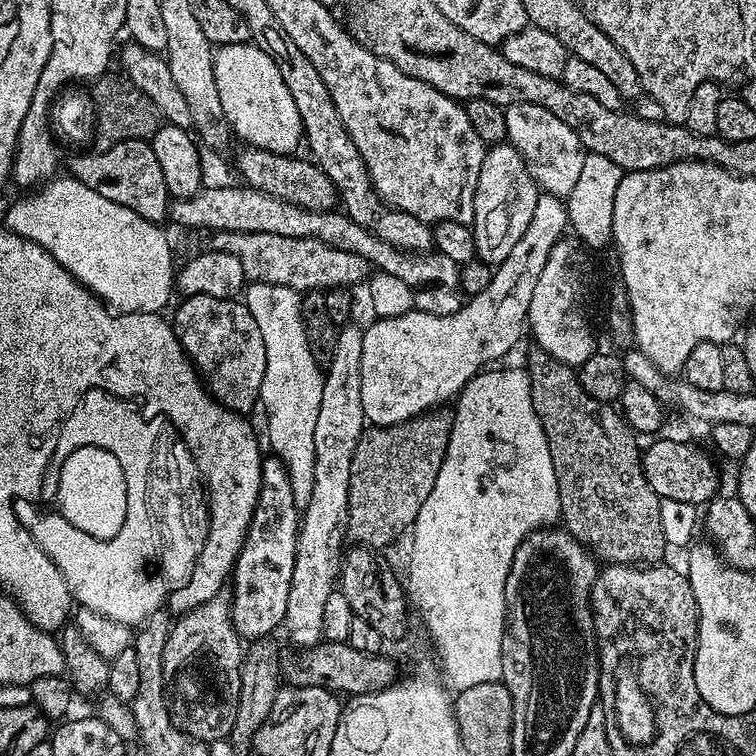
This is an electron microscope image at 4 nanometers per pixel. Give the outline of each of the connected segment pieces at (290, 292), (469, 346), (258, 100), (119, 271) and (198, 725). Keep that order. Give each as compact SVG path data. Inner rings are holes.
M255 282L247 285L242 296L250 314L254 314L254 322L258 322L258 330L262 330L262 342L266 342L266 378L262 378L259 403L268 411L268 440L276 451L273 452L275 459L286 466L297 505L303 506L308 503L314 486L314 426L318 423L318 406L322 403L325 369L316 361L306 342L306 330L300 317L301 299L301 293L293 288Z
M540 194L536 197L536 205L534 206L534 218L530 218L530 226L526 226L526 234L522 234L522 238L518 238L514 250L510 250L510 254L495 269L496 272L492 276L492 281L473 298L472 301L461 303L460 311L454 314L446 314L439 316L438 314L426 314L425 312L417 312L415 310L395 316L394 318L376 318L373 319L372 325L364 328L364 337L362 338L362 410L364 411L364 419L372 426L387 426L389 424L400 424L404 420L412 420L415 416L421 416L423 412L439 409L447 402L455 401L460 392L466 386L466 382L470 382L470 378L474 378L477 372L481 371L485 366L491 365L493 362L500 362L504 355L515 346L520 340L520 335L525 334L526 325L529 323L528 311L530 310L530 302L533 301L534 286L538 283L538 278L545 269L546 260L550 258L550 252L554 249L556 243L565 239L566 233L569 231L568 226L568 206L567 203L559 196L550 196Z
M225 44L215 49L214 78L218 86L218 98L222 98L222 110L228 119L229 129L245 145L261 148L267 152L295 153L296 147L301 147L304 126L300 121L298 106L294 106L294 98L290 90L286 90L286 82L282 82L282 74L278 74L278 64L255 44Z
M53 178L39 190L24 194L8 208L3 223L14 234L42 246L76 281L83 284L93 296L100 297L107 307L116 312L154 312L168 304L174 293L174 264L168 236L159 223L134 214L110 198L102 198L90 186L71 178Z
M232 593L214 594L210 602L194 606L169 627L166 650L162 650L162 678L168 713L195 740L227 741L238 714L242 641L232 621Z

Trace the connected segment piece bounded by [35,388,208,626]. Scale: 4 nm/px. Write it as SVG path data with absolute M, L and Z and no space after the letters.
M92 388L60 426L60 432L82 432L84 448L94 446L100 428L106 430L102 434L102 440L106 446L110 446L114 456L120 456L120 460L124 460L124 496L120 496L121 500L116 500L116 504L124 508L124 516L128 516L124 532L120 532L116 540L92 540L82 532L58 526L58 517L53 515L36 529L35 538L40 543L40 549L54 562L54 566L62 570L62 578L66 578L66 586L71 590L72 599L77 605L89 608L116 623L139 626L155 612L161 611L168 603L168 595L182 587L190 578L198 562L198 554L202 554L208 533L208 507L182 502L180 474L171 442L160 440L159 430L154 425L147 424L132 408L135 407L129 401L111 396L100 388Z

